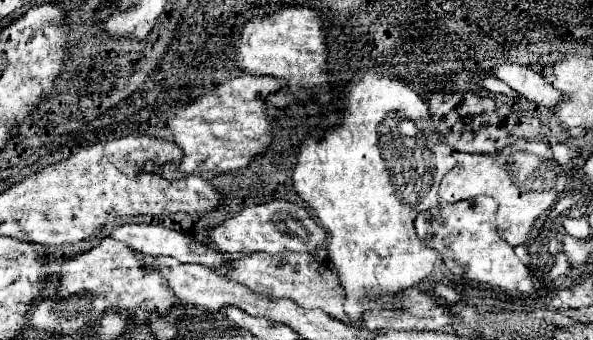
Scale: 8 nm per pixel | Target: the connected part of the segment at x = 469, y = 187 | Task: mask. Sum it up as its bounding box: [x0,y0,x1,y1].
[439,141,567,245]

